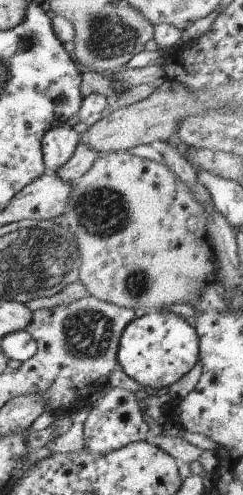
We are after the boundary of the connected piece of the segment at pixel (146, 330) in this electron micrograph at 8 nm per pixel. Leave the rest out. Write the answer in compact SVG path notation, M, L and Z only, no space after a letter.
M168 310L149 311L136 318L123 331L117 360L130 379L142 387L158 389L171 386L199 363L199 335L182 316Z

